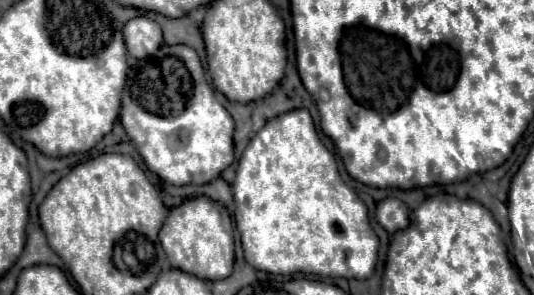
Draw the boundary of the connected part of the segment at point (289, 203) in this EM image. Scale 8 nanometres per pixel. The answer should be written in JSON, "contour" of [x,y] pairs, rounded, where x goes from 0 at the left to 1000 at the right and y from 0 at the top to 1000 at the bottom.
{"contour":[[[549,369],[496,417],[459,498],[433,634],[440,661],[440,756],[451,790],[459,885],[470,905],[519,932],[575,925],[646,946],[687,946],[699,932],[710,810],[691,763],[687,702],[635,600],[627,532],[597,478],[575,369]]]}

